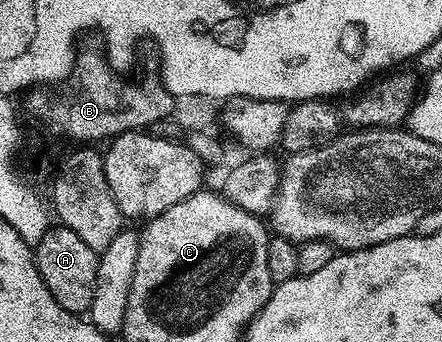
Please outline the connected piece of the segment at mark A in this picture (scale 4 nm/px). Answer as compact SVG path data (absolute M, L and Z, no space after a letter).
M63 225L49 226L48 231L34 245L34 254L38 273L42 273L42 281L46 281L46 289L70 313L83 316L92 310L94 285L98 277L98 252L90 249L78 233Z

